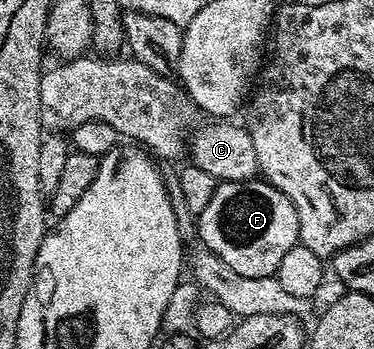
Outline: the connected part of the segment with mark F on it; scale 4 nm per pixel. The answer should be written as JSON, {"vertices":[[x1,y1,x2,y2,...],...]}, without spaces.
{"vertices":[[264,179,220,182,211,203,197,217,200,244,239,275,272,277,291,247,299,244,299,215,295,203]]}

